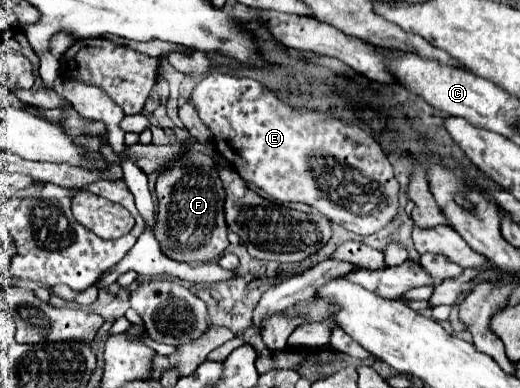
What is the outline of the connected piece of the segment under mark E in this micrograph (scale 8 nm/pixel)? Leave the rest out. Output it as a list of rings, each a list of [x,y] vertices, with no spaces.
[[[217,71],[193,89],[191,99],[215,133],[217,151],[223,149],[235,171],[273,199],[311,205],[357,235],[377,233],[397,215],[399,183],[383,149],[367,131],[331,115],[293,109],[263,83]]]

